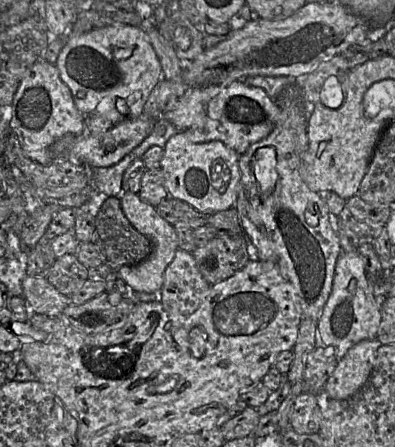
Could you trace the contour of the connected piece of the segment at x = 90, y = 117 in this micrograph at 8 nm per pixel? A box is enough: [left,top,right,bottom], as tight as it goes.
[55,24,162,134]

